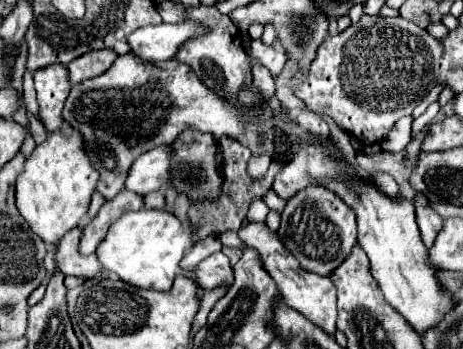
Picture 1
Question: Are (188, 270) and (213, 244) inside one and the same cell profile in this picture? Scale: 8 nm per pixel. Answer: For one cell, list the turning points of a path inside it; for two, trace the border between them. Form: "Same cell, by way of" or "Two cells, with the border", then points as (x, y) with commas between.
Same cell, by way of (188, 267)

